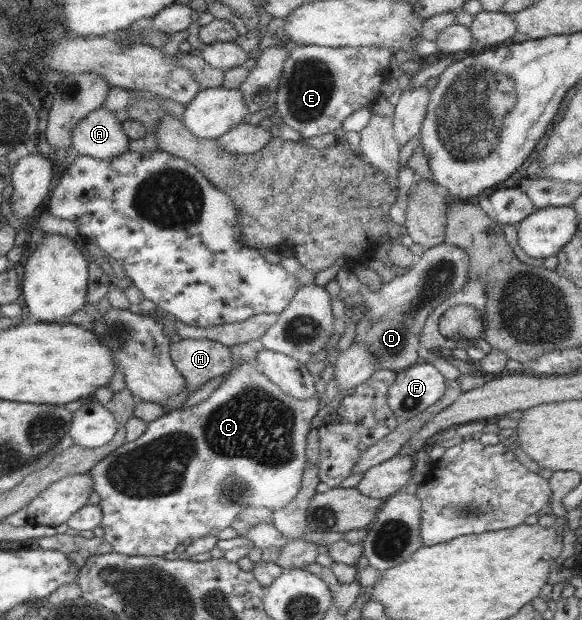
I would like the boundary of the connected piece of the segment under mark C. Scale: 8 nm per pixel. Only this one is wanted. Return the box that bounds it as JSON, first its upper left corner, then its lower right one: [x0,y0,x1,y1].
[88,361,322,557]

